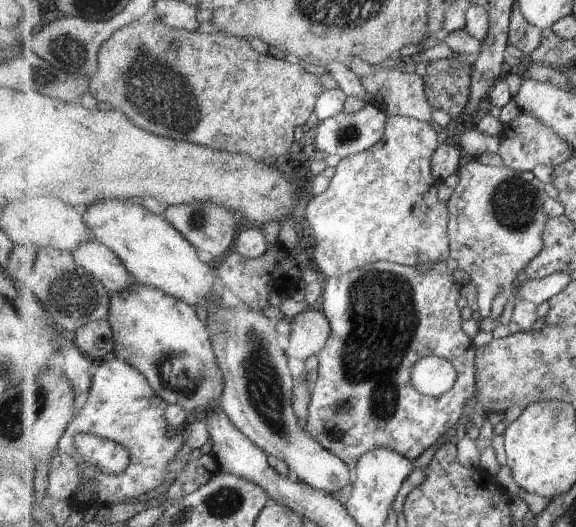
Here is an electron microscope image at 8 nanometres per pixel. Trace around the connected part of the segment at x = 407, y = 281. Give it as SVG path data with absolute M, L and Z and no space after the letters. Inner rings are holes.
M380 260L367 263L340 279L323 278L318 305L331 322L331 338L318 355L317 380L312 383L309 414L303 425L308 435L343 459L353 472L359 459L375 448L400 452L412 461L418 459L428 447L438 443L442 435L457 427L464 415L467 416L466 405L477 394L477 347L460 325L460 288L446 260L440 260L424 272L415 266ZM428 356L451 361L458 372L454 387L440 397L424 395L412 383L412 362Z

